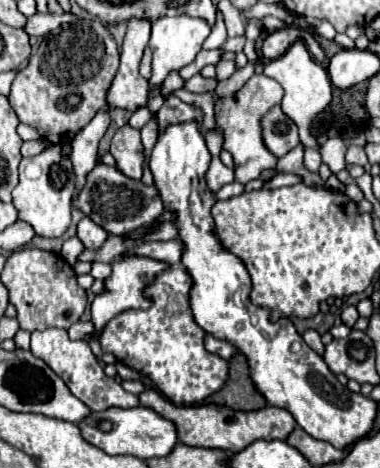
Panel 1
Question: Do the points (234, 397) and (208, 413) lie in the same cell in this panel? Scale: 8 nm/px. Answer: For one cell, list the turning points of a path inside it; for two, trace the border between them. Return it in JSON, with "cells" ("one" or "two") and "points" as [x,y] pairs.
{"cells":"two","points":[[209,401],[219,406],[227,406],[227,408],[240,411],[260,410],[268,405]]}

